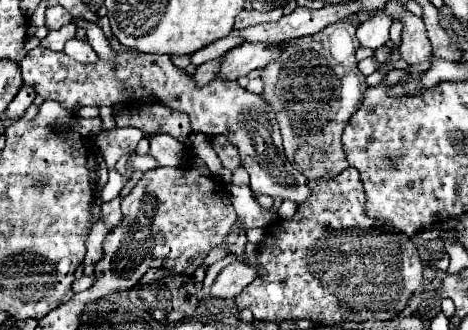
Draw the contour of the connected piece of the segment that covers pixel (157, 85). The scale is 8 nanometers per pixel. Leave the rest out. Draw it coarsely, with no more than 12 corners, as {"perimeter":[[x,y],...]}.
{"perimeter":[[37,47],[25,85],[71,115],[145,95],[225,135],[257,195],[303,203],[273,107],[237,81],[197,87],[169,55],[79,63]]}

